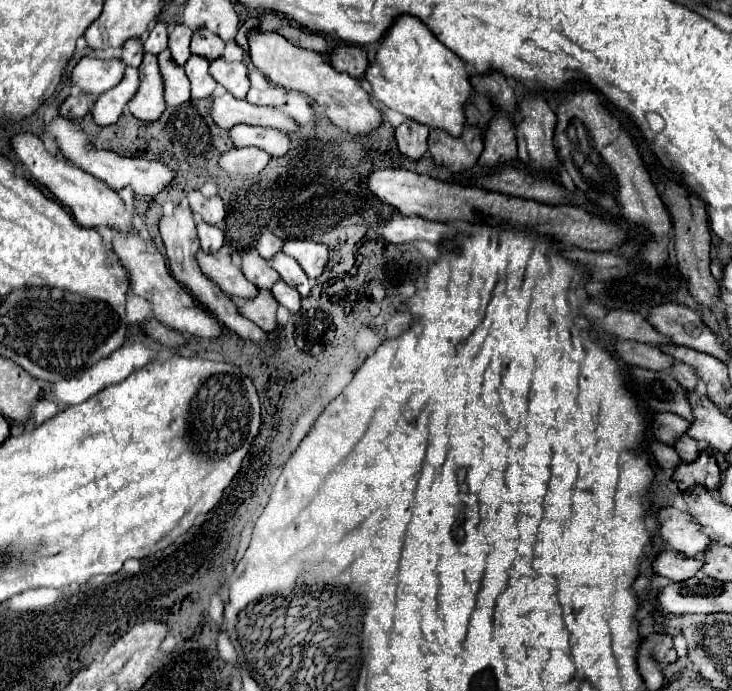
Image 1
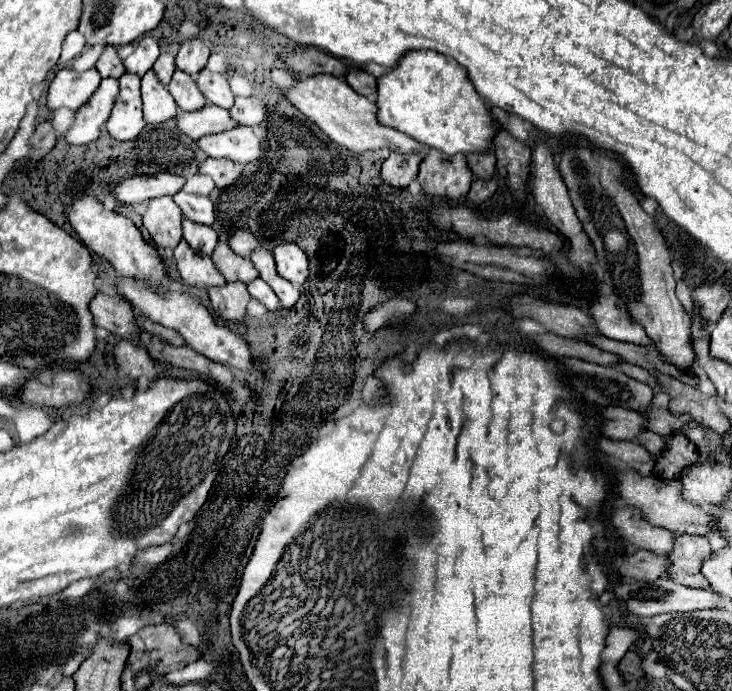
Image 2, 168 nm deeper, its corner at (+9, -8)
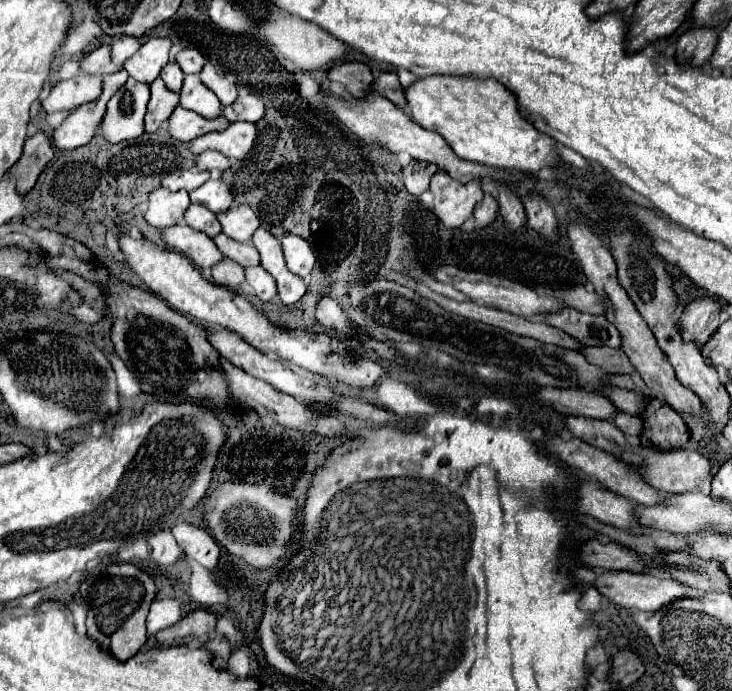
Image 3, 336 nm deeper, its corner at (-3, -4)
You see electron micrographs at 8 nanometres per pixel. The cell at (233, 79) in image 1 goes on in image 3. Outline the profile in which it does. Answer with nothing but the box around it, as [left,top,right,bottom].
[200,62,238,106]

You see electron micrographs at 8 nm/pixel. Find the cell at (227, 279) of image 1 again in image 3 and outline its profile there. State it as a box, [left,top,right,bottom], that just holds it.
[162,224,222,268]

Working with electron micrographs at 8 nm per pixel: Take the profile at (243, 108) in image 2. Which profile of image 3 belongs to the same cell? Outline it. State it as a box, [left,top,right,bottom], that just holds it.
[222,94,264,122]

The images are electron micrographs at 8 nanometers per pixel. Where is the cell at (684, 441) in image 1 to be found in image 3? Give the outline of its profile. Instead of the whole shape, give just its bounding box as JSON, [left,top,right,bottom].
[614,412,642,440]

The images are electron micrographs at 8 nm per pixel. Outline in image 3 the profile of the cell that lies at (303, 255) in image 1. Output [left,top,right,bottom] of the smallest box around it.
[282,236,314,278]

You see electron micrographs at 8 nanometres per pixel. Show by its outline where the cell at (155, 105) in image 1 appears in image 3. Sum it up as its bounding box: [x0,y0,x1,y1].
[100,78,150,142]

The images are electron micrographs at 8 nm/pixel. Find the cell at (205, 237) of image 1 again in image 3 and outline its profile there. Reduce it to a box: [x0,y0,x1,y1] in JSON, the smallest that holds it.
[184,204,222,238]

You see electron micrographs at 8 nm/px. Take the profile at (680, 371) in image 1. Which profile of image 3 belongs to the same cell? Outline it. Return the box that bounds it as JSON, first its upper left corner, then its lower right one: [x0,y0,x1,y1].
[578,346,634,374]

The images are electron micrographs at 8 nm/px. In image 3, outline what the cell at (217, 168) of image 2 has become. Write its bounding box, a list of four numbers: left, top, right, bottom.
[196,150,230,172]

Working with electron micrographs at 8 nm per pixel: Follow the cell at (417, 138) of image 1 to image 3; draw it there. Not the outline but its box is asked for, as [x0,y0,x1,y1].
[402,160,438,196]

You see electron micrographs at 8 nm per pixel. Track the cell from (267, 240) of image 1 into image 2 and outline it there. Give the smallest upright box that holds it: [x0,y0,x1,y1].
[228,230,258,258]

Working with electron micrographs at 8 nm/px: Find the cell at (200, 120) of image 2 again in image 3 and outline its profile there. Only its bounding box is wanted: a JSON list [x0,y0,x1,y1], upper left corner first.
[168,106,228,142]

